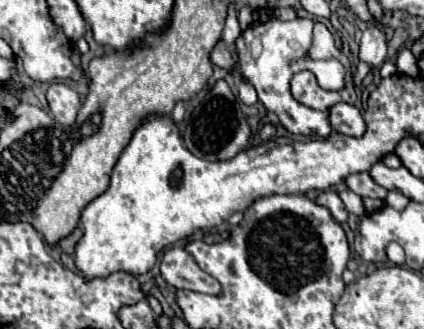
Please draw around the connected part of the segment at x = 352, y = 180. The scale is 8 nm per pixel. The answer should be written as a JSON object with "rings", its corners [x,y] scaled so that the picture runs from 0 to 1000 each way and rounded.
{"rings":[[[866,520],[823,532],[818,538],[818,568],[828,581],[837,581],[842,593],[851,593],[851,599],[889,599],[889,605],[908,605],[913,599],[913,581],[899,562],[889,562]]]}

